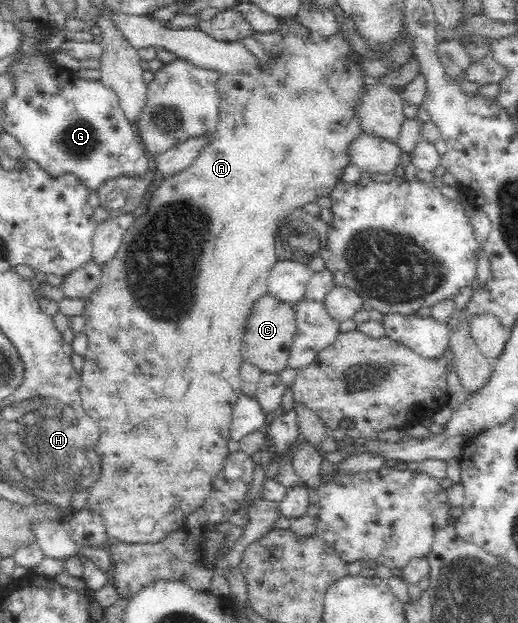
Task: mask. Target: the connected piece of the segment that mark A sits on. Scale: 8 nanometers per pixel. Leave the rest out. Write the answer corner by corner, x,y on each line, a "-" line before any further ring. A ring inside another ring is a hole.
286,18
286,20
283,20
282,26
279,27
278,30
283,35
283,43
285,46
284,52
279,57
273,57
271,64
265,64
267,65
269,72
265,74
265,77
262,80
253,80
252,78
247,78
240,74
237,74
237,76
221,76
221,82
219,82
219,89
221,89
221,114
219,116
218,124
215,126
216,132
213,142
205,146
203,153
195,160
195,162
193,162
193,164
191,164
191,166
189,166
189,168
165,177
163,182
161,182
161,184
154,190
147,211
142,217
135,218
133,224
124,231
120,248
117,251
117,256
114,256
111,262
107,262
107,264
100,266
100,269
102,270
101,285
97,286
97,288
90,294
88,298
89,304
87,304
87,308
83,310
82,316
85,322
83,331
85,331
85,334
89,337
89,349
87,354
83,357
83,368
81,368
82,373
80,376
80,398
82,399
85,413
89,414
89,416
93,416
93,420
95,420
95,422
99,424
99,428
101,428
101,438
99,438
99,442
97,442
97,456
99,456
99,462
101,462
101,472
99,472
97,480
94,480
91,483
91,486
85,490
87,492
87,502
85,502
84,510
96,514
96,516
102,520
102,525
104,526
104,531
109,541
113,540
129,545
157,544
157,542
169,536
173,531
183,529
187,525
187,518
189,518
195,510
199,510
200,508
204,509
207,498
213,491
213,480
215,480
217,474
223,470
225,460
227,460
230,453
227,444
232,440
230,438
232,410
235,402
237,402
237,398
242,394
241,384
239,383
239,365
243,361
241,350
243,336
251,306
253,306
253,303
262,294
268,292
268,274
271,272
274,262
278,259
274,249
274,236
277,232
278,220
281,219
290,208
300,207
308,202
313,202
316,200
317,196
327,196
333,183
342,178
343,167
349,164
349,161
347,161
346,150
348,140
361,131
358,129
358,124
355,122
353,113
350,111
350,106
352,105
354,96
360,93
360,88
363,86
363,75
361,75
359,64
355,62
355,57
353,57
355,56
355,52
349,46
347,39
345,39
341,33
338,33
335,34
333,38
329,38
329,40
323,40
320,36
311,34
305,27
301,26
299,22
296,22
294,18
-
177,426
195,426
195,428
205,428
205,430
181,430
181,428
177,428

